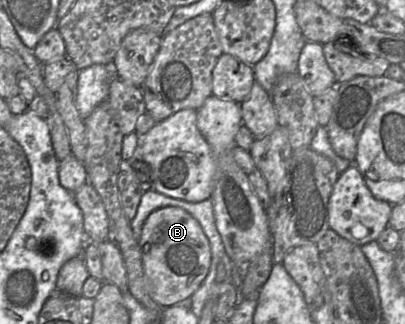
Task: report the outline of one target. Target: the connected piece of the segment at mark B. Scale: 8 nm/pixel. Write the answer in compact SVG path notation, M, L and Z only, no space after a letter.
M167 206L153 211L143 224L139 246L148 293L162 308L188 300L209 273L209 240L199 222L182 208Z

